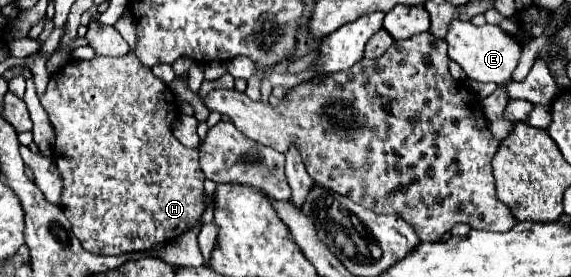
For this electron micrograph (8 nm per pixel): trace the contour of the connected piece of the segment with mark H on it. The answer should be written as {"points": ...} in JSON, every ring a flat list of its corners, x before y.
{"points":[[132,51,124,57,100,57,100,55,96,55,90,61,70,59,68,65,64,65,64,69,50,75,48,89,46,89,44,97,40,99,40,103,48,111,50,123,52,123,54,133,56,133,52,159,56,161,56,167,58,167,60,177,62,177,62,209,64,209,66,219,72,225,74,235,80,239,82,247,88,253,122,255,122,253,130,253,130,251,148,251,156,243,168,243,168,241,176,239,180,233,188,231,188,227,194,227,200,221,202,209,200,209,200,205,196,205,196,201,200,199,200,193,204,191,204,173,198,165,198,149,188,149,188,147,180,145,180,141,172,135,172,123,180,115,176,97,164,81,160,81,146,65,142,65,136,59,136,55]]}

